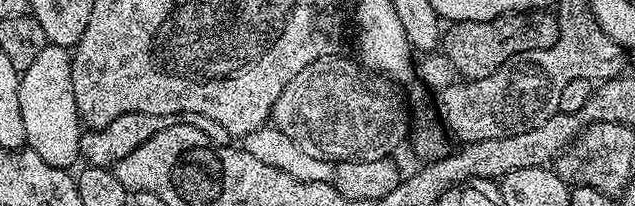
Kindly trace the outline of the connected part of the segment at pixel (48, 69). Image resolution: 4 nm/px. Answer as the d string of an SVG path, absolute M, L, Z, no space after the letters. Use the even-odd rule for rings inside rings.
M48 45L42 48L38 60L30 64L20 74L20 87L18 88L18 108L22 110L22 128L26 130L24 137L27 149L33 150L46 164L59 170L72 168L75 162L81 161L80 136L82 133L82 119L78 112L78 104L74 100L74 84L72 83L72 56L69 47Z

